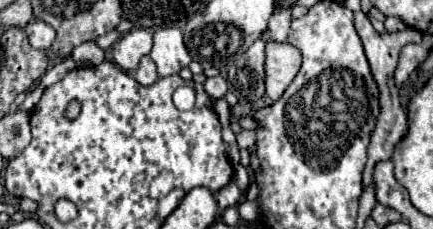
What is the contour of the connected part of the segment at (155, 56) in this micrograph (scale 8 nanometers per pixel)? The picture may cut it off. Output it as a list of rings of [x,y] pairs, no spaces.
[[[175,27],[161,29],[153,35],[151,59],[157,65],[159,77],[175,75],[191,63],[191,55],[183,43],[183,33]]]

